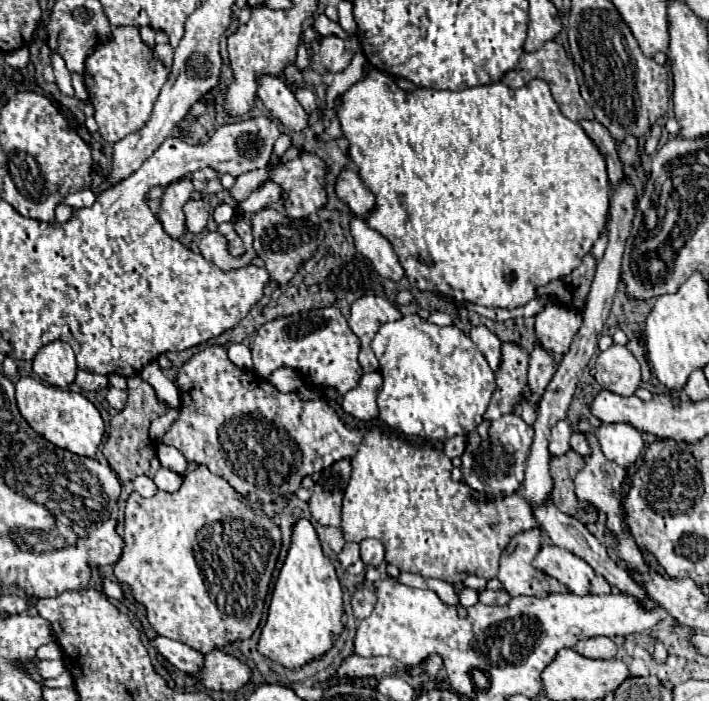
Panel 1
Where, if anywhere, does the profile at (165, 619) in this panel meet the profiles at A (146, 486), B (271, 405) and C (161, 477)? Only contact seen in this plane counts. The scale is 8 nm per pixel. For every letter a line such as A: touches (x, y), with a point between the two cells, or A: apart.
A: touches (144, 496)
B: touches (219, 476)
C: touches (174, 490)

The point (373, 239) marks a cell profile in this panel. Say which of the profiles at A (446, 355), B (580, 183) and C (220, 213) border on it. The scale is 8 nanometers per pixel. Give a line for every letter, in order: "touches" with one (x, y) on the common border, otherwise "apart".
A: apart
B: touches (389, 244)
C: apart

